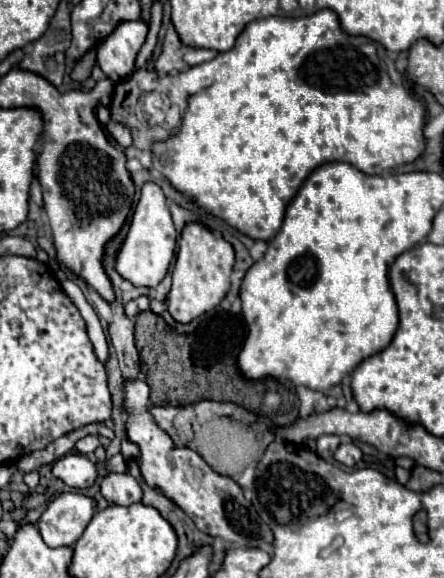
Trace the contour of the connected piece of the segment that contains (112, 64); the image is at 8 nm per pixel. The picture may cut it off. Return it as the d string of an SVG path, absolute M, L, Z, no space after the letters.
M124 21L108 39L98 45L98 65L114 83L134 73L134 59L144 45L148 25L144 21Z

